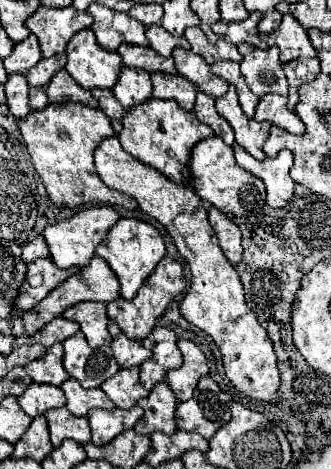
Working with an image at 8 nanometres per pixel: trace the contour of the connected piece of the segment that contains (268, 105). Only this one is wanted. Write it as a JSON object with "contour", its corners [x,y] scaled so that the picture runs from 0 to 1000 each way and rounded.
{"contour":[[[807,198],[801,207],[789,207],[764,254],[770,258],[819,258],[825,267],[837,267],[837,271],[849,271],[885,288],[921,284],[915,258],[867,232],[867,207],[855,207],[855,203]]]}

